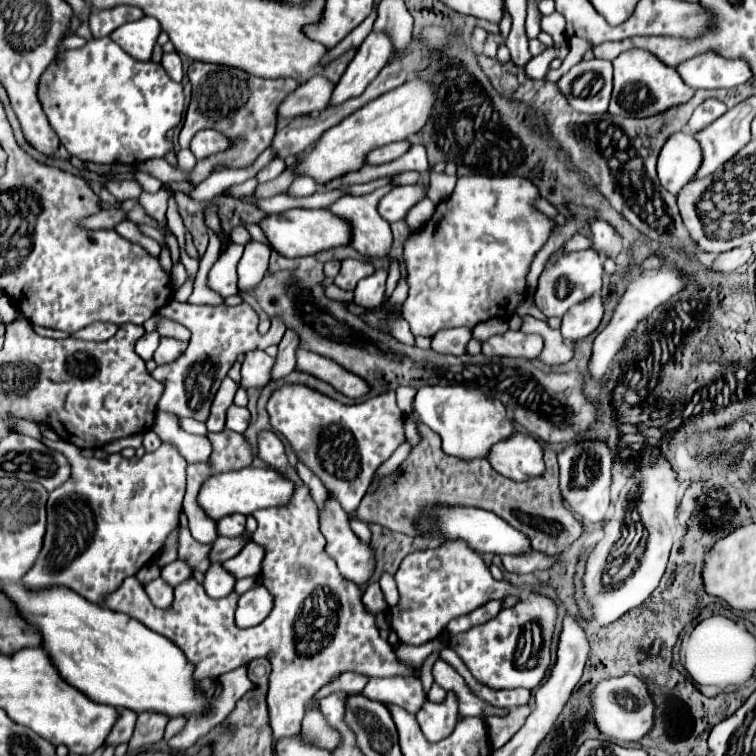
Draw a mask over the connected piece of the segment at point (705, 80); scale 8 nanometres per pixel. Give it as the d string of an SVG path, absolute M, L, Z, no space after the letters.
M714 50L694 56L678 64L676 72L694 90L714 90L714 88L734 88L752 78L750 64L746 60L726 60Z

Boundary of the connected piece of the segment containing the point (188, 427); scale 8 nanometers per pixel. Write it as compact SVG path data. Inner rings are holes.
M178 418L178 422L180 422L180 428L184 428L190 434L206 435L208 432L205 423L194 418Z

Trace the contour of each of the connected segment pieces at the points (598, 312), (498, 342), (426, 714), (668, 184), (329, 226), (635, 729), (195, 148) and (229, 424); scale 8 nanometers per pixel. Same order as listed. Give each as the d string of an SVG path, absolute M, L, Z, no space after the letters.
M594 294L582 300L582 304L574 304L574 308L566 312L560 332L568 340L582 340L600 326L602 316L604 316L604 300L600 294Z
M504 332L492 336L482 344L482 354L486 356L510 356L510 358L536 358L544 348L544 340L540 334L524 334L524 332Z
M452 694L446 696L442 704L424 702L416 712L416 720L428 742L440 742L452 734L458 722L458 704Z
M676 132L666 140L660 152L658 180L668 192L678 194L698 172L700 164L702 150L696 138L688 132Z
M288 210L280 214L270 214L260 220L258 224L268 240L268 246L286 258L298 256L312 256L320 250L344 246L350 242L350 226L346 220L326 212L326 210Z
M628 674L604 678L590 692L590 702L592 702L592 706L590 706L592 720L598 728L598 732L608 736L610 740L636 742L652 730L654 702L646 690L646 684L640 678L630 678Z
M200 130L194 138L192 138L192 144L190 144L190 150L194 152L194 156L198 160L206 158L206 156L212 156L216 152L224 152L226 148L230 148L230 140L216 132L216 130Z
M232 404L226 412L226 428L234 430L234 432L244 432L248 428L248 422L250 422L250 412L248 408L240 408L236 404Z

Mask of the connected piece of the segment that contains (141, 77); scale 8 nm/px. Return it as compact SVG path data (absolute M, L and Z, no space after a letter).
M92 38L82 48L62 50L62 60L54 58L38 80L38 100L60 144L72 156L84 162L120 162L126 166L136 166L150 158L164 158L170 150L174 150L174 142L166 138L166 134L180 122L184 110L182 86L170 80L160 64L132 60L110 38Z

